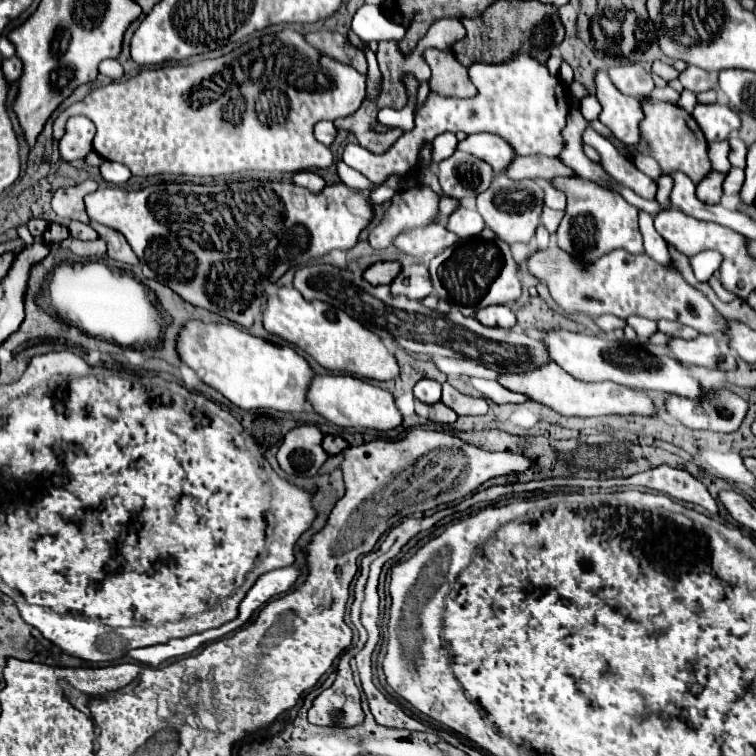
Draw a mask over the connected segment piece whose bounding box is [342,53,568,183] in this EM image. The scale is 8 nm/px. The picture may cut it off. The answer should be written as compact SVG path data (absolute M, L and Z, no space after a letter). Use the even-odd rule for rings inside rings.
M520 53L514 61L502 65L484 65L476 63L468 69L472 83L478 93L470 99L440 97L430 93L426 103L416 113L416 127L410 133L404 133L386 153L374 155L360 145L346 145L342 161L366 175L372 183L382 183L388 175L410 175L418 167L418 151L422 143L432 141L444 131L464 131L464 133L494 133L514 145L516 155L548 155L556 157L562 149L562 125L566 125L564 103L558 101L558 79L552 77L546 65L530 59L526 53Z

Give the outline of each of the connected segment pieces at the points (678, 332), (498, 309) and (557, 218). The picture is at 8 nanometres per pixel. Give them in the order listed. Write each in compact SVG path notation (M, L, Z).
M658 321L658 331L670 337L682 337L682 339L694 339L698 335L696 329L682 325L682 323L674 323L674 321Z
M490 305L486 309L480 309L476 313L476 319L486 325L486 327L502 327L502 329L510 329L516 325L516 317L510 311L508 305Z
M544 209L544 213L542 213L542 223L544 223L544 225L546 225L546 229L548 229L548 231L554 235L554 233L558 231L558 225L560 225L562 217L564 217L564 211Z

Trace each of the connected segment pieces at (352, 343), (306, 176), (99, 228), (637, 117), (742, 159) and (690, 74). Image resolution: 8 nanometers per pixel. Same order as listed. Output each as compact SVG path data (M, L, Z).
M280 287L276 295L268 297L264 329L286 339L288 343L298 345L330 371L342 371L376 381L390 381L400 373L396 357L384 347L376 333L360 325L342 309L336 309L324 301L304 301L294 287Z
M298 171L298 173L294 173L292 181L294 181L296 185L304 187L304 189L310 189L310 193L320 193L320 191L326 187L324 179L322 179L320 175L312 173L312 171Z
M90 223L90 227L98 233L100 239L104 239L108 243L108 257L110 259L120 261L120 263L130 263L130 265L138 263L138 257L134 255L134 251L130 249L130 245L122 233L114 231L110 227L104 227L100 223Z
M598 71L594 75L596 83L596 97L602 105L600 121L614 133L624 143L636 143L640 141L638 133L638 123L642 121L644 113L640 109L638 99L630 95L622 95L614 83L610 81L606 71Z
M730 137L728 143L730 143L730 155L728 155L728 159L730 159L732 167L742 167L742 169L744 169L744 167L746 167L748 147L746 147L744 141L740 141L738 137Z
M688 65L682 73L680 73L680 83L684 89L692 91L692 93L702 93L702 91L710 91L714 89L714 81L710 79L710 73L696 67L696 65Z

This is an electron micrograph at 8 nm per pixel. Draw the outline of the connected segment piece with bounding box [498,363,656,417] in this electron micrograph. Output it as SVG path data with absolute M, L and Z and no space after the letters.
M548 363L540 369L530 371L530 373L500 375L498 383L504 385L506 389L510 389L510 391L524 393L532 401L544 403L544 405L552 407L554 411L558 411L560 415L568 415L568 417L602 417L602 415L644 415L644 417L652 417L656 413L654 401L648 393L636 391L636 389L630 389L630 387L620 387L620 385L614 385L614 383L582 383L576 377L572 377L570 373L566 373L562 367L558 367L556 363Z

